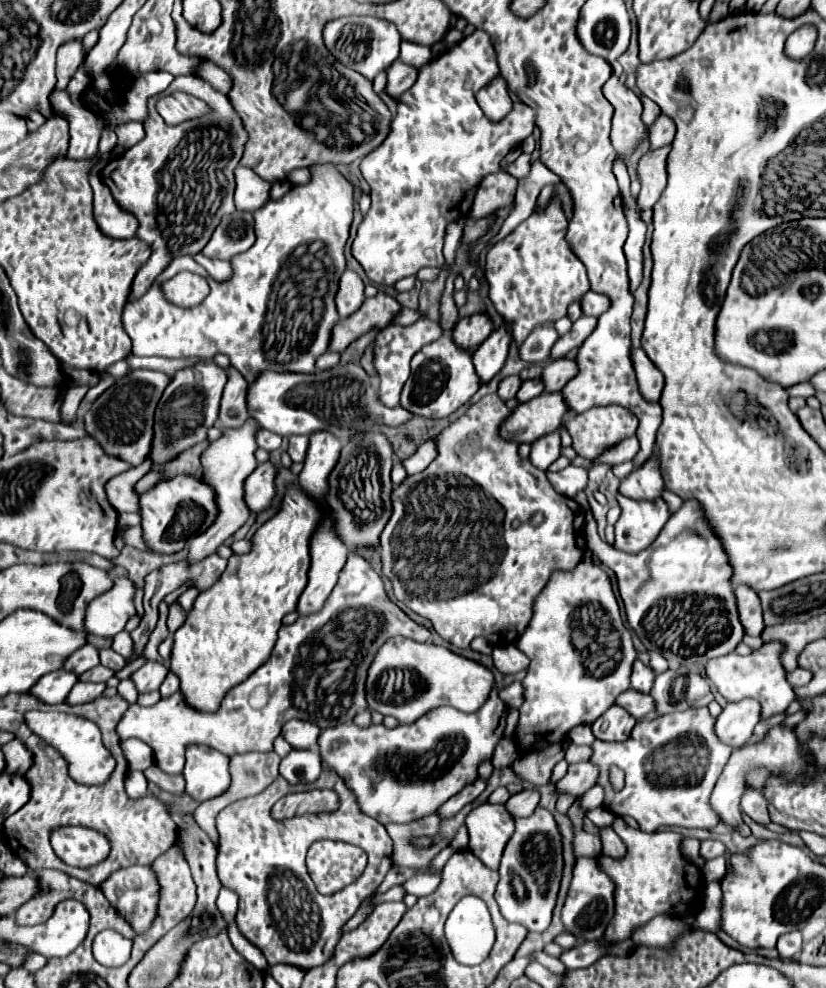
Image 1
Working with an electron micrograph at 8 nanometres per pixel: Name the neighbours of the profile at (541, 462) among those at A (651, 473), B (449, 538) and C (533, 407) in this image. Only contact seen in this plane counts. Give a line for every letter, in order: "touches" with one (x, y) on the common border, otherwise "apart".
A: apart
B: touches (536, 466)
C: touches (544, 434)

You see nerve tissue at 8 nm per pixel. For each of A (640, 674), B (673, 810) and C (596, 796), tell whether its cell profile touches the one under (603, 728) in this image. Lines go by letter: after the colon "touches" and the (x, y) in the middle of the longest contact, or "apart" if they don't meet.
A: apart
B: touches (619, 742)
C: apart

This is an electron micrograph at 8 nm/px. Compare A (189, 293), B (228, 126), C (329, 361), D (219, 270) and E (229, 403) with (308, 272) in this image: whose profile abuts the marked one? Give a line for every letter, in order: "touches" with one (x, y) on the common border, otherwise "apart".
A: touches (173, 277)
B: touches (157, 276)
C: touches (319, 357)
D: touches (208, 272)
E: touches (239, 372)

